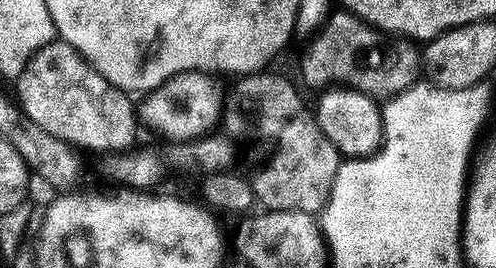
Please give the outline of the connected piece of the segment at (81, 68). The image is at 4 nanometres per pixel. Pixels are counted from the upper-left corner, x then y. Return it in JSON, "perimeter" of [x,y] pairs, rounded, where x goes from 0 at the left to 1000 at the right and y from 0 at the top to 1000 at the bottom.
{"perimeter":[[[111,153],[79,183],[36,284],[32,321],[44,425],[121,526],[157,556],[230,563],[222,571],[252,567],[268,537],[274,399],[262,388],[264,358],[226,321],[133,160]]]}

